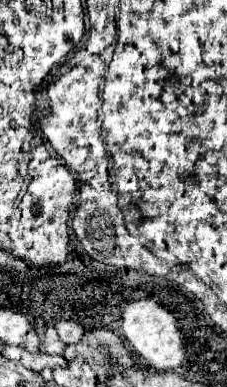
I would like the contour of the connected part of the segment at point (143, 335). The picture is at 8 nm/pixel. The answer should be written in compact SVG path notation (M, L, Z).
M140 299L126 307L122 315L122 335L132 345L136 355L146 361L148 367L154 367L156 371L170 371L176 369L184 361L184 343L182 333L178 327L176 317L162 305L158 305L152 299Z

